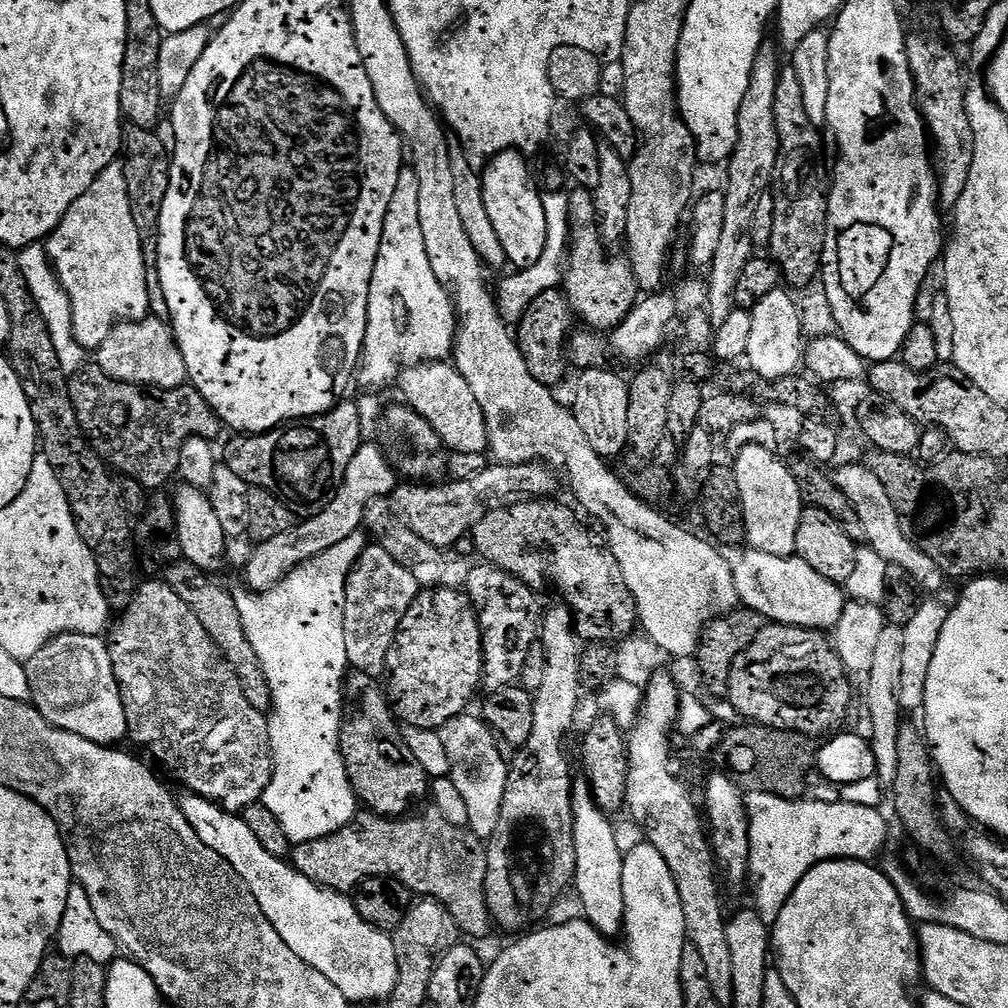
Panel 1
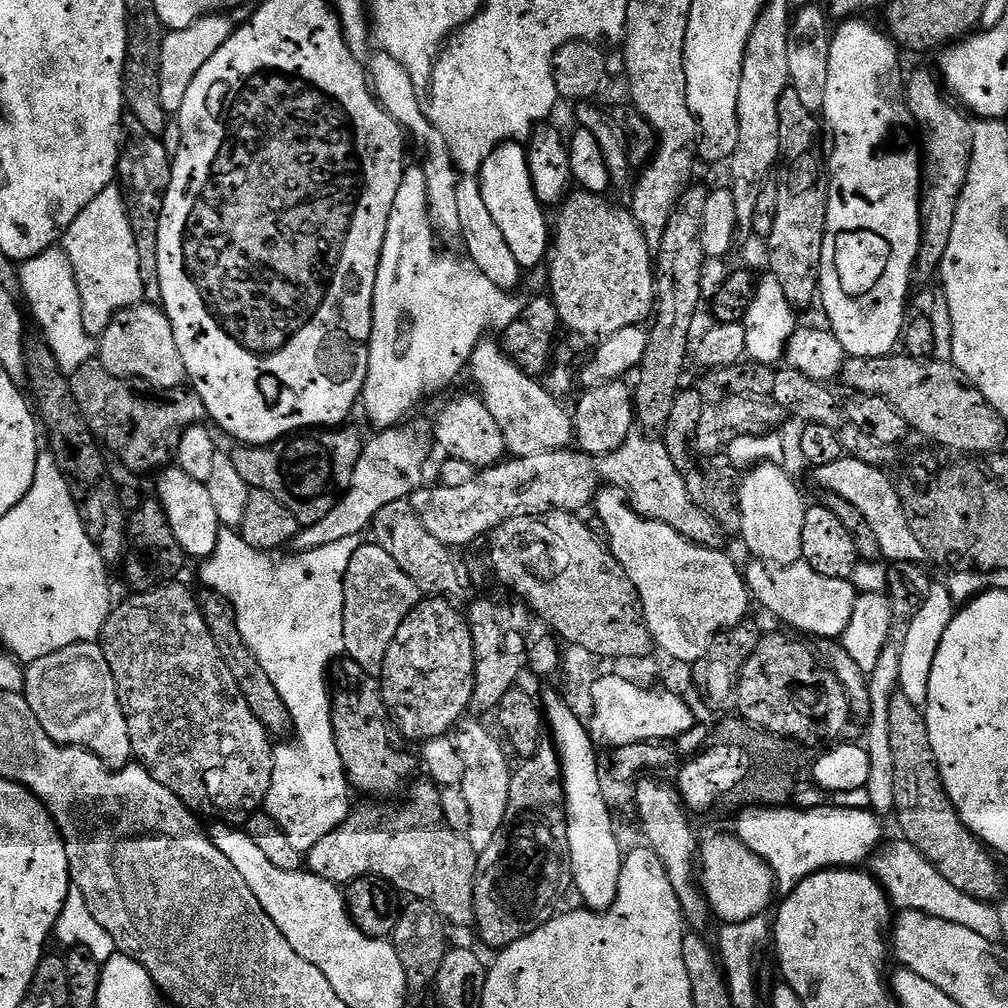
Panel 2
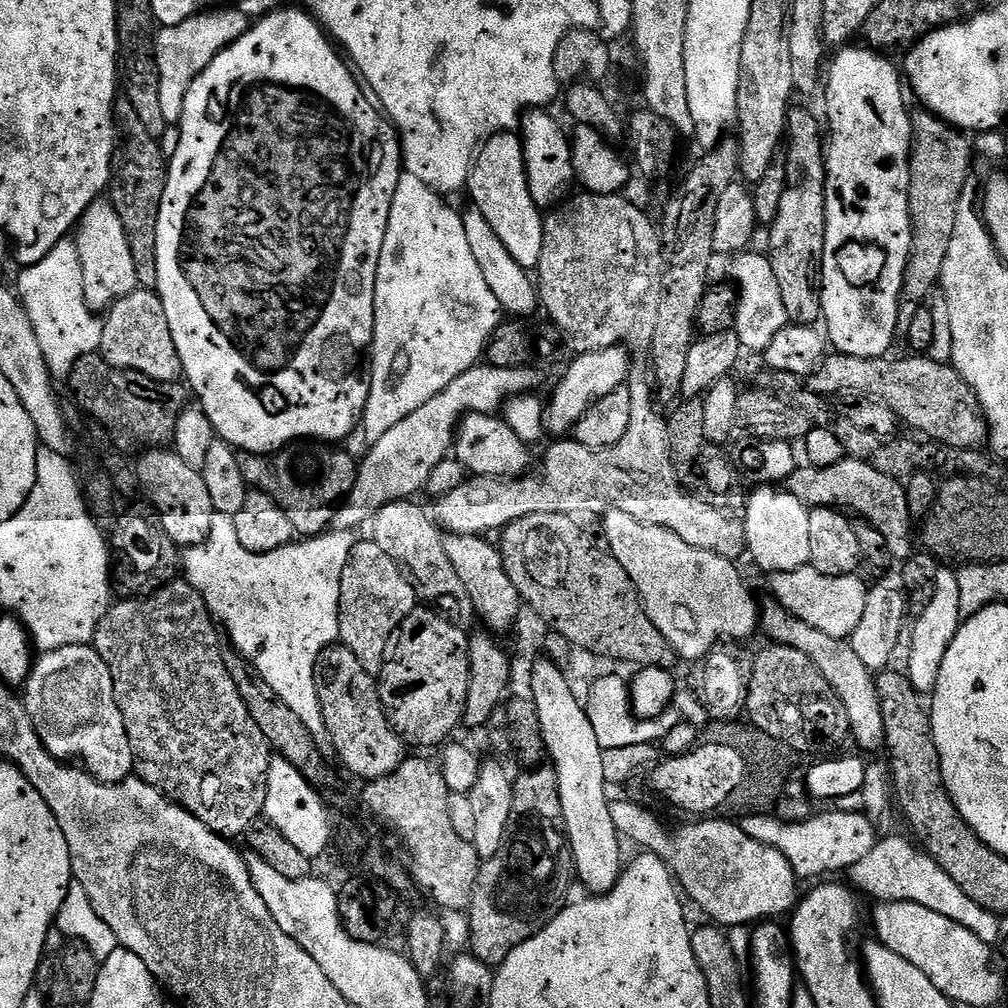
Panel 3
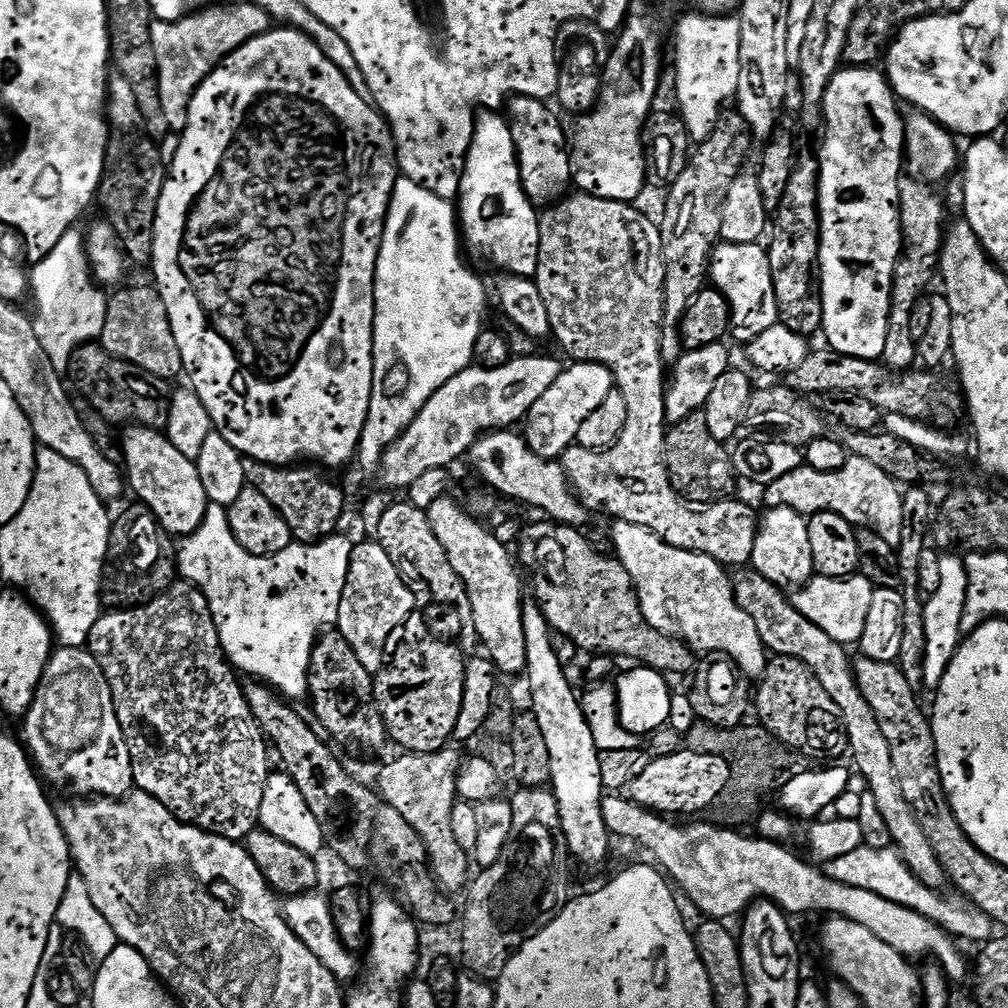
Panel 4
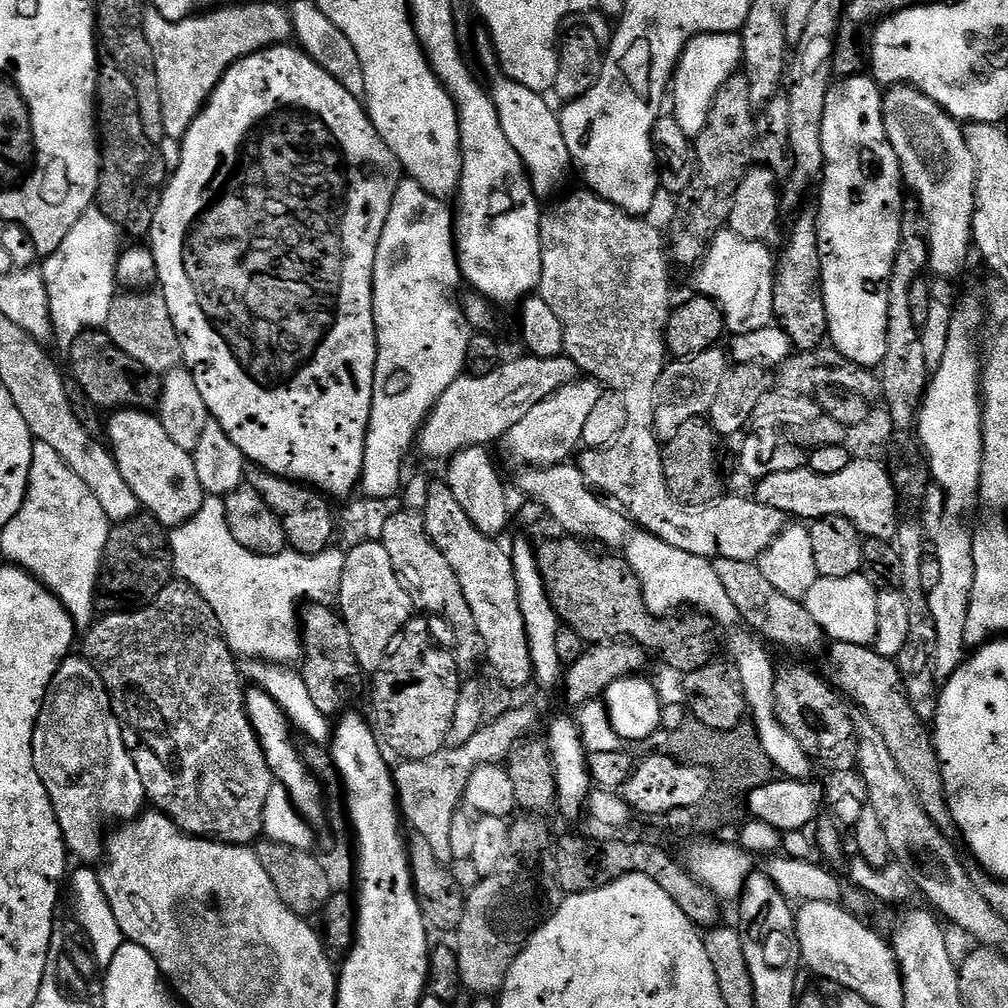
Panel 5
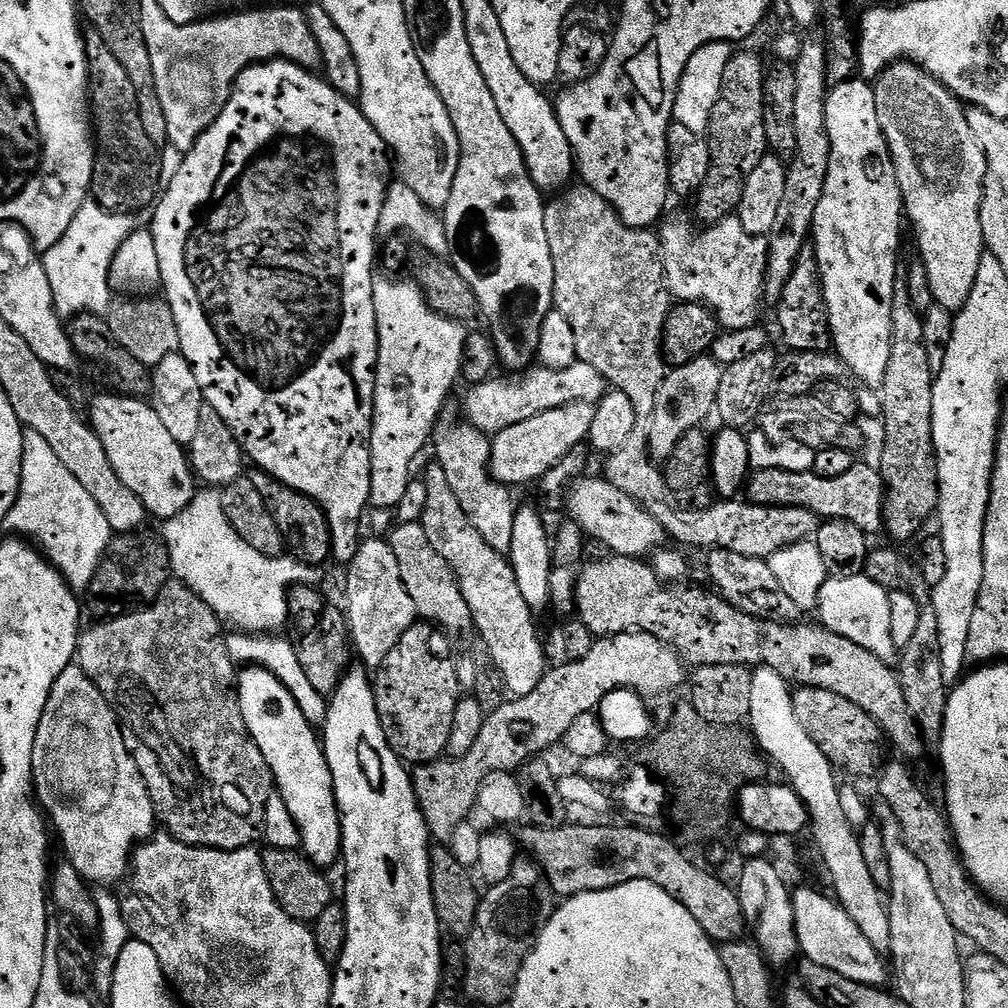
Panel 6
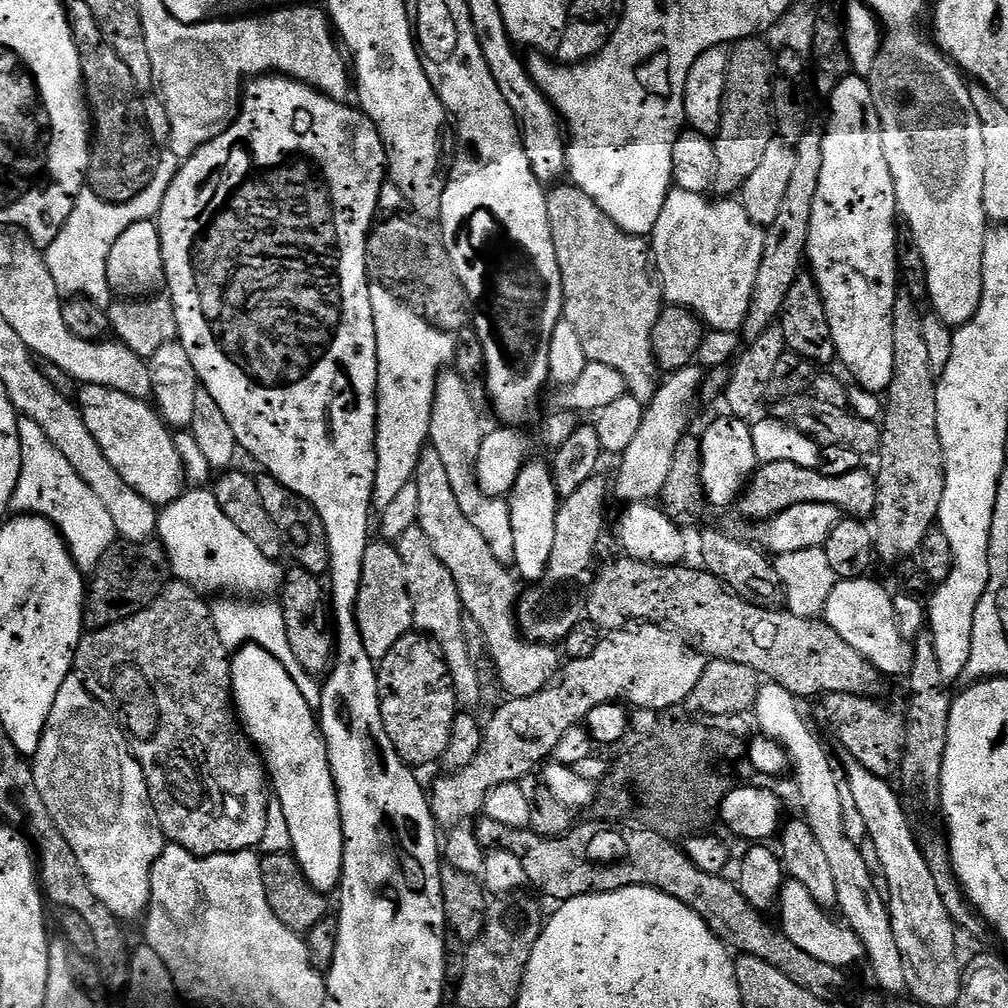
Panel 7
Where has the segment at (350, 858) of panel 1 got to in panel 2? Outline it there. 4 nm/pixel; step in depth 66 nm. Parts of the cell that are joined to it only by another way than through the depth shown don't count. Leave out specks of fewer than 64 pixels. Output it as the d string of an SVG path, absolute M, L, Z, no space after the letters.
M431 782L425 784L411 785L412 793L408 796L408 801L401 806L397 812L384 812L383 803L380 802L364 802L368 804L360 804L349 811L348 817L340 823L334 830L330 830L330 834L326 834L326 838L320 838L318 842L306 854L306 868L307 871L314 873L318 878L328 880L331 884L337 886L347 886L353 884L356 880L361 880L364 876L371 876L379 878L387 882L397 893L403 894L405 892L408 896L413 896L416 900L421 900L421 905L427 906L431 911L435 912L437 916L443 918L449 925L457 924L460 928L471 929L476 922L476 914L474 912L474 886L476 885L476 861L478 854L470 846L467 835L450 830L450 826L444 820L442 814L442 806L440 805L440 788Z

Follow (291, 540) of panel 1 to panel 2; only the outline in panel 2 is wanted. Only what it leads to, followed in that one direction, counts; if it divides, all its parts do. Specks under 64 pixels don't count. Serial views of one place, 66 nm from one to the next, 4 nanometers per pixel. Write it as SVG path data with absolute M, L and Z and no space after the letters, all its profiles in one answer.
M407 424L377 431L376 437L361 447L358 466L354 466L348 491L341 495L334 510L330 510L330 514L326 514L322 522L301 527L300 533L291 542L291 547L296 552L318 550L341 538L367 533L372 519L376 517L378 510L382 510L382 506L408 500L412 493L422 487L425 483L424 467L428 464L428 451L434 448L434 440L429 429L427 432L424 428Z

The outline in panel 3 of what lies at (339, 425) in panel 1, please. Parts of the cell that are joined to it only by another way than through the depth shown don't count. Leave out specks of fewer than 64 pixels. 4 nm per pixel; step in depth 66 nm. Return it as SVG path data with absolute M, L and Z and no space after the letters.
M316 446L313 452L300 452L291 456L291 451L281 450L275 454L257 454L255 452L237 451L238 470L242 470L242 478L249 489L259 490L274 498L282 510L286 510L286 518L290 518L290 526L294 526L296 536L311 538L329 531L336 509L347 500L356 481L358 467L357 457L343 452L340 446Z

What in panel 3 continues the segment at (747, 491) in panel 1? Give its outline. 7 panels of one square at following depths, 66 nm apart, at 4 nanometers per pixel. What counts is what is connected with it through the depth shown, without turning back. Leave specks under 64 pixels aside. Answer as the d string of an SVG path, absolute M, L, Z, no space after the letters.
M760 486L757 492L747 497L746 511L743 513L744 533L748 539L747 555L765 574L773 572L793 572L809 567L810 558L810 518L809 507L787 490L776 486Z

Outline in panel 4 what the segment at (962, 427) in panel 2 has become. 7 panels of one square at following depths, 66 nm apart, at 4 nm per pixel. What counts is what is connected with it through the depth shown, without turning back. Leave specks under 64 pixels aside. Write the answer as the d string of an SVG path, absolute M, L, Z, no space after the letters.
M831 350L823 351L809 351L806 362L787 372L787 387L808 398L816 398L826 392L857 392L862 394L862 398L874 402L874 406L878 406L881 413L888 415L889 412L892 416L905 416L908 420L924 420L929 416L936 426L944 430L951 429L948 427L958 423L960 415L962 417L965 415L966 401L963 395L955 387L947 388L936 377L938 375L931 371L909 370L897 374L875 360L850 358L846 354L838 354Z

